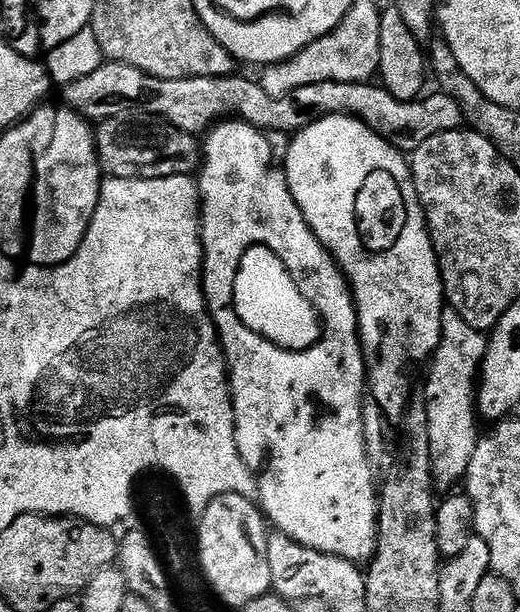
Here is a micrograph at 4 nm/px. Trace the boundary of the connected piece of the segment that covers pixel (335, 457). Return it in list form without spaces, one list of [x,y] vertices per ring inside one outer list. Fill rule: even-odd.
[[[226,119],[210,128],[208,130],[207,136],[203,141],[203,160],[199,166],[199,192],[201,194],[201,291],[205,295],[205,305],[209,308],[209,314],[213,316],[213,325],[217,329],[217,335],[221,343],[221,350],[225,353],[225,363],[229,367],[229,392],[233,394],[233,414],[235,415],[235,443],[239,447],[239,455],[243,459],[243,463],[247,463],[247,467],[253,470],[257,478],[257,496],[256,500],[259,502],[259,508],[262,513],[265,514],[268,524],[272,526],[274,530],[283,535],[287,535],[291,539],[295,539],[299,543],[303,543],[307,547],[311,547],[315,551],[320,553],[330,553],[336,557],[342,557],[348,561],[354,563],[368,563],[372,561],[373,554],[377,552],[377,506],[379,504],[379,485],[378,482],[373,482],[373,465],[369,460],[371,460],[371,454],[369,451],[369,445],[365,442],[365,406],[367,404],[367,370],[365,368],[365,350],[361,348],[361,332],[357,326],[357,305],[353,301],[353,291],[349,288],[349,280],[345,277],[345,272],[337,266],[337,260],[331,256],[327,251],[327,247],[323,247],[323,243],[315,235],[315,231],[311,231],[311,227],[307,223],[307,219],[303,215],[303,211],[299,211],[299,203],[295,203],[295,199],[291,195],[291,187],[287,183],[285,178],[284,168],[280,164],[273,165],[273,149],[269,146],[270,138],[266,136],[262,130],[254,127],[254,125],[248,125],[245,121],[240,119]],[[253,245],[266,245],[283,261],[287,267],[287,271],[290,272],[291,278],[295,281],[295,285],[299,287],[299,291],[306,296],[310,301],[311,305],[314,307],[315,311],[321,318],[321,323],[323,326],[323,336],[321,341],[315,343],[311,346],[309,350],[303,351],[283,351],[275,342],[268,341],[267,338],[259,336],[255,331],[249,330],[248,327],[240,321],[239,316],[233,309],[232,297],[233,288],[235,287],[235,277],[236,273],[239,271],[239,265],[241,257],[244,255],[246,249],[249,249]]]

